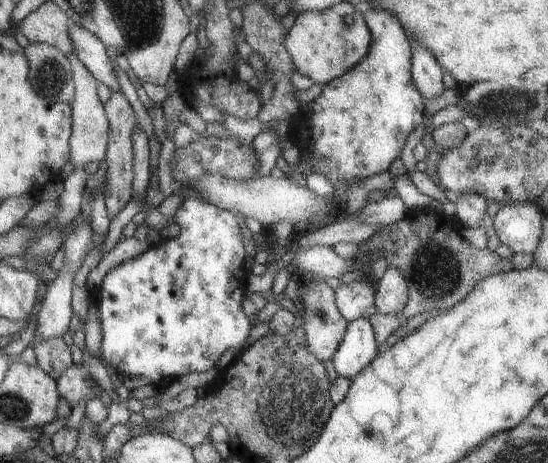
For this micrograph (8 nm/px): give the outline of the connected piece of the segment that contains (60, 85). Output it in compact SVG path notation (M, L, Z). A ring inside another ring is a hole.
M30 43L24 49L33 90L49 104L71 103L75 94L72 66L67 55L45 43Z

